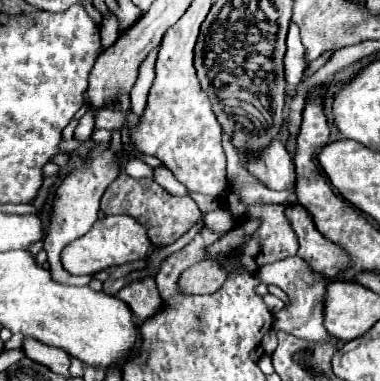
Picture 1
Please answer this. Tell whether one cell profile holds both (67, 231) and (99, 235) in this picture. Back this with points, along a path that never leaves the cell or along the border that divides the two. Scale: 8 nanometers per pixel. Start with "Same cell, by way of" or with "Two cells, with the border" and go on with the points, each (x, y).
Two cells, with the border (91, 277), (71, 275), (63, 267), (60, 254), (65, 245), (71, 244), (75, 239), (88, 233), (95, 224), (95, 221), (100, 219), (101, 215)

